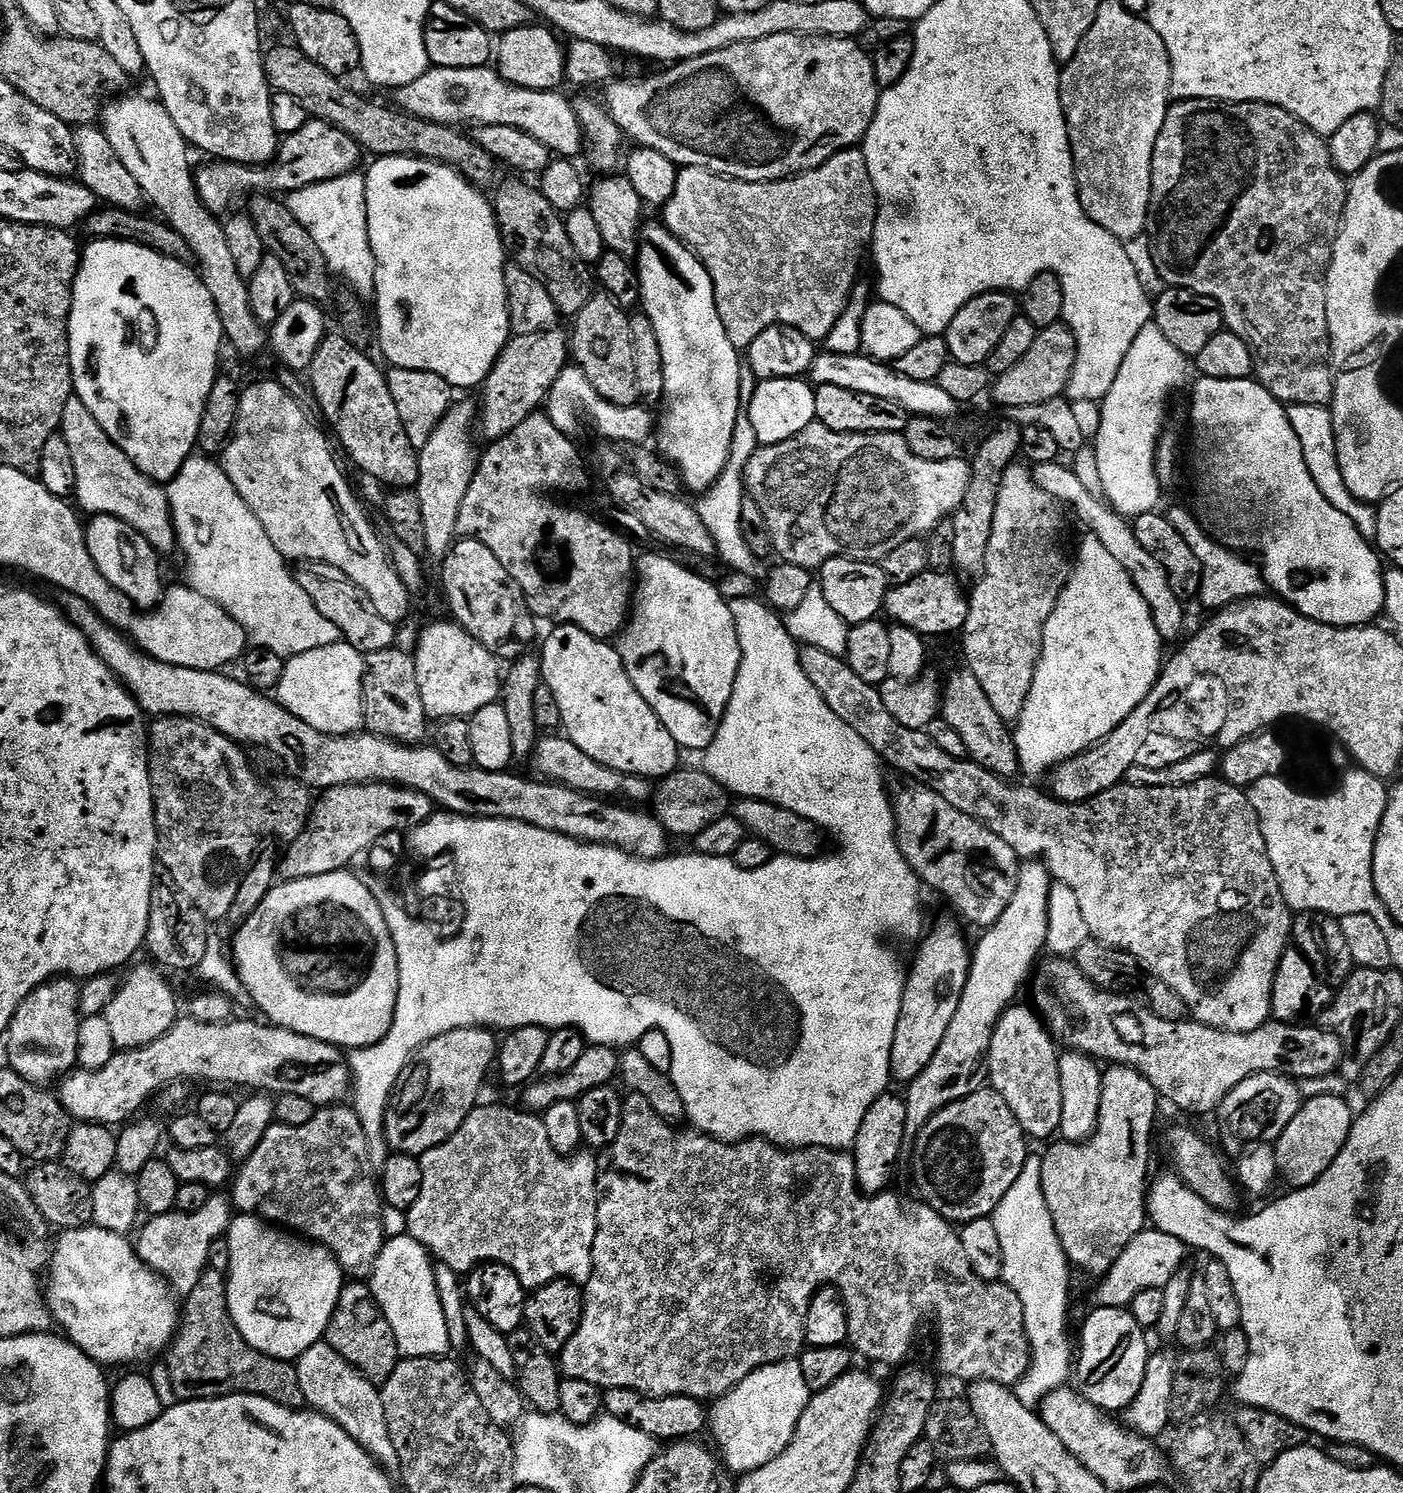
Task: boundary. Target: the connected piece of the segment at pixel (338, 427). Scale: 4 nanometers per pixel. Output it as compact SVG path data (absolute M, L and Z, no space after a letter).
M339 334L325 335L323 342L314 354L314 362L306 369L306 376L312 379L310 392L316 395L316 404L324 415L326 423L332 427L331 435L348 451L348 456L368 476L373 476L380 484L389 484L392 490L402 488L415 489L420 473L420 457L417 449L412 447L410 438L406 438L406 430L402 430L402 418L398 418L398 410L394 406L394 397L390 395L390 386L385 369L379 368L368 357L363 348L355 348L349 340Z

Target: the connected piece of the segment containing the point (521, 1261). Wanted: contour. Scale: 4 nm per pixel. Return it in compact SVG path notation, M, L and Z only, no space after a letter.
M504 1107L473 1108L472 1113L466 1118L466 1122L462 1122L462 1126L450 1139L434 1146L434 1150L430 1150L419 1157L422 1166L422 1195L406 1214L406 1220L408 1220L407 1235L414 1237L422 1247L428 1249L429 1253L439 1263L450 1266L455 1272L461 1274L471 1272L473 1268L477 1268L480 1264L501 1264L510 1270L514 1270L514 1274L518 1274L525 1290L541 1288L542 1285L550 1283L551 1280L572 1280L575 1284L583 1286L587 1284L592 1273L592 1251L596 1237L597 1157L588 1150L577 1151L569 1157L560 1156L558 1150L554 1150L554 1146L546 1134L544 1121L539 1115L527 1110L515 1112L512 1108Z

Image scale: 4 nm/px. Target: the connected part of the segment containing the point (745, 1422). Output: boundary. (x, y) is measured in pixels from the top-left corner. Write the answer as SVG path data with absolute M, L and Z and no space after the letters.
M796 1358L755 1368L746 1378L742 1378L742 1382L734 1386L734 1390L720 1397L710 1408L710 1432L712 1428L712 1436L717 1444L715 1447L718 1449L718 1455L724 1467L733 1474L743 1474L758 1470L766 1466L766 1462L778 1458L778 1454L782 1454L782 1450L786 1450L786 1446L794 1438L798 1418L802 1418L813 1395L806 1386L802 1366Z

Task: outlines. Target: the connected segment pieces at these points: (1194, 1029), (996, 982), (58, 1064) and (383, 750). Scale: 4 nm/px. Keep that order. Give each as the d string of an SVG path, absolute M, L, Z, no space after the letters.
M1048 958L1039 965L1035 973L1036 1004L1039 1015L1050 1024L1053 1040L1062 1042L1065 1049L1083 1052L1097 1062L1107 1062L1112 1066L1124 1066L1138 1070L1154 1086L1157 1097L1161 1101L1169 1100L1176 1108L1184 1112L1212 1112L1219 1109L1220 1104L1238 1086L1238 1082L1246 1082L1254 1074L1273 1072L1279 1076L1289 1077L1297 1082L1322 1078L1335 1073L1344 1057L1342 1042L1334 1033L1323 1027L1305 1026L1304 1024L1281 1024L1269 1022L1258 1030L1250 1030L1246 1034L1223 1032L1205 1024L1198 1024L1191 1019L1182 1022L1166 1022L1166 1018L1158 1018L1149 1010L1148 1005L1139 999L1119 992L1103 992L1076 965L1072 958Z
M1030 860L1020 865L1018 874L1018 890L1014 890L1014 898L1010 898L1010 906L1002 913L1002 918L994 922L983 933L980 941L975 941L972 952L972 965L966 978L966 990L962 990L962 1002L958 1002L958 1010L946 1030L946 1038L942 1038L942 1046L930 1058L930 1066L918 1074L906 1088L906 1130L909 1134L915 1134L938 1114L948 1104L958 1102L978 1089L985 1087L988 1074L988 1051L990 1050L990 1038L998 1018L1010 1007L1013 1007L1016 995L1020 992L1020 983L1033 973L1037 967L1036 955L1047 949L1046 930L1050 924L1048 911L1050 910L1050 890L1053 886L1052 876L1048 867L1039 860Z
M53 978L42 986L38 986L18 1006L14 1018L10 1022L6 1033L8 1039L7 1067L17 1072L24 1080L31 1084L48 1086L48 1083L59 1081L77 1067L78 1058L78 1026L80 1015L80 984L72 978Z
M65 595L63 597L64 604L62 603L63 611L76 629L84 633L84 637L90 642L90 646L98 654L98 658L102 658L102 662L106 662L106 666L114 673L116 679L124 685L125 688L131 692L132 697L136 699L136 704L146 713L149 717L155 718L157 716L189 716L195 720L200 720L204 724L209 724L214 730L218 730L222 735L229 736L230 739L236 741L241 746L249 746L248 744L257 744L260 748L265 748L268 752L273 752L282 763L288 767L287 775L291 779L296 780L299 784L303 784L305 788L309 790L323 790L325 788L333 788L334 786L346 786L347 784L394 784L398 788L413 788L415 792L421 792L426 794L432 799L433 805L439 806L440 804L445 813L453 816L477 816L478 818L502 818L503 820L517 820L518 822L526 822L530 826L538 826L542 830L550 830L554 834L562 834L566 838L574 838L575 840L581 840L587 844L610 844L617 848L620 848L623 852L630 852L632 855L642 858L643 860L660 860L663 856L669 855L670 837L668 831L664 829L661 824L656 821L656 817L644 812L631 812L628 808L619 808L619 803L609 802L604 798L597 798L595 796L586 796L582 792L576 792L572 788L567 788L565 784L553 784L551 782L545 782L543 779L535 778L536 780L527 780L524 776L515 776L515 771L509 770L506 772L487 772L481 768L475 766L469 766L467 768L459 768L450 763L446 757L434 746L413 746L411 744L405 744L399 740L387 740L385 736L373 736L371 734L353 734L350 736L327 736L322 734L318 730L314 730L314 726L306 726L306 722L302 722L294 714L290 714L290 710L286 710L283 704L277 702L271 695L258 692L256 689L251 688L247 682L243 679L237 678L237 680L231 680L230 677L224 676L223 671L207 672L206 670L190 670L189 668L183 668L182 666L170 666L166 662L158 662L154 657L146 655L145 652L137 650L130 643L127 636L120 631L119 628L114 628L112 625L107 624L105 620L97 614L90 606L90 602L86 602L82 598L77 596Z

